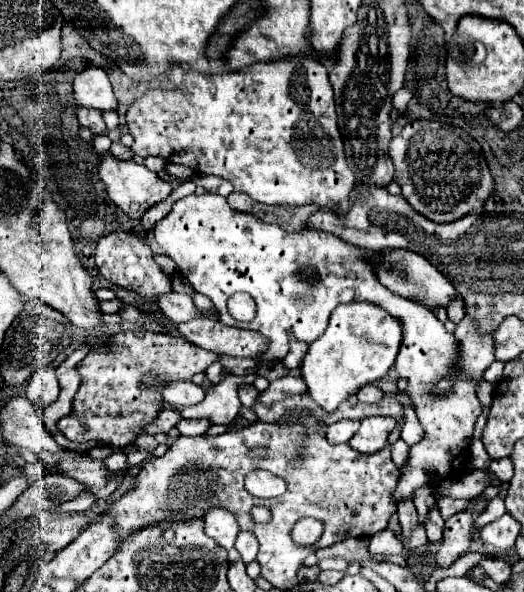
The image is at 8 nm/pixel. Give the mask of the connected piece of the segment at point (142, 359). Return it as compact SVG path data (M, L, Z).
M144 328L120 332L108 346L90 350L78 364L82 384L74 396L74 410L58 422L58 428L72 442L100 440L120 452L132 444L138 432L162 410L162 396L140 384L146 370L160 372L166 378L190 380L216 360L218 356L214 352L198 348L174 334L154 334Z

